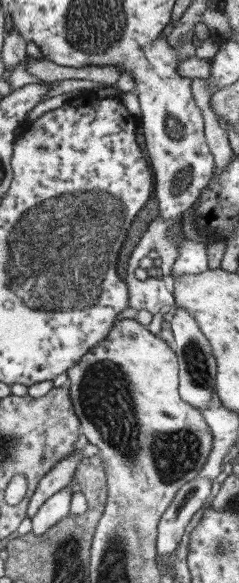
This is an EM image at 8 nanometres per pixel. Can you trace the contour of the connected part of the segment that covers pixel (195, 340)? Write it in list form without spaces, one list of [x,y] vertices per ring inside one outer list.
[[[177,307],[175,310],[170,330],[174,336],[170,348],[176,353],[179,366],[178,393],[184,402],[200,410],[206,410],[206,407],[210,405],[210,397],[215,394],[217,372],[216,357],[210,347],[210,341],[200,331],[200,325],[196,323],[192,313],[184,307]]]

